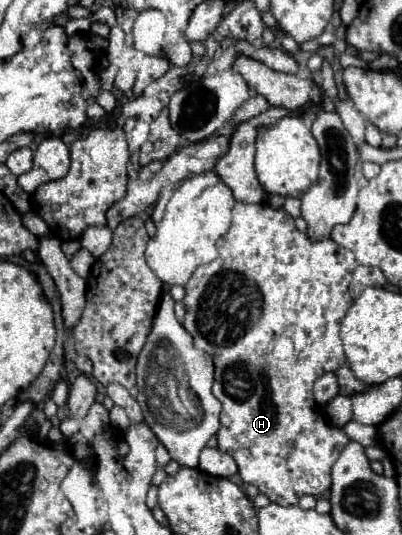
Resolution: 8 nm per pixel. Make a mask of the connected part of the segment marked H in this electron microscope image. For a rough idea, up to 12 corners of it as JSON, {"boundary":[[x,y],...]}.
{"boundary":[[235,202],[185,286],[219,450],[281,506],[347,446],[345,364],[357,260]]}

